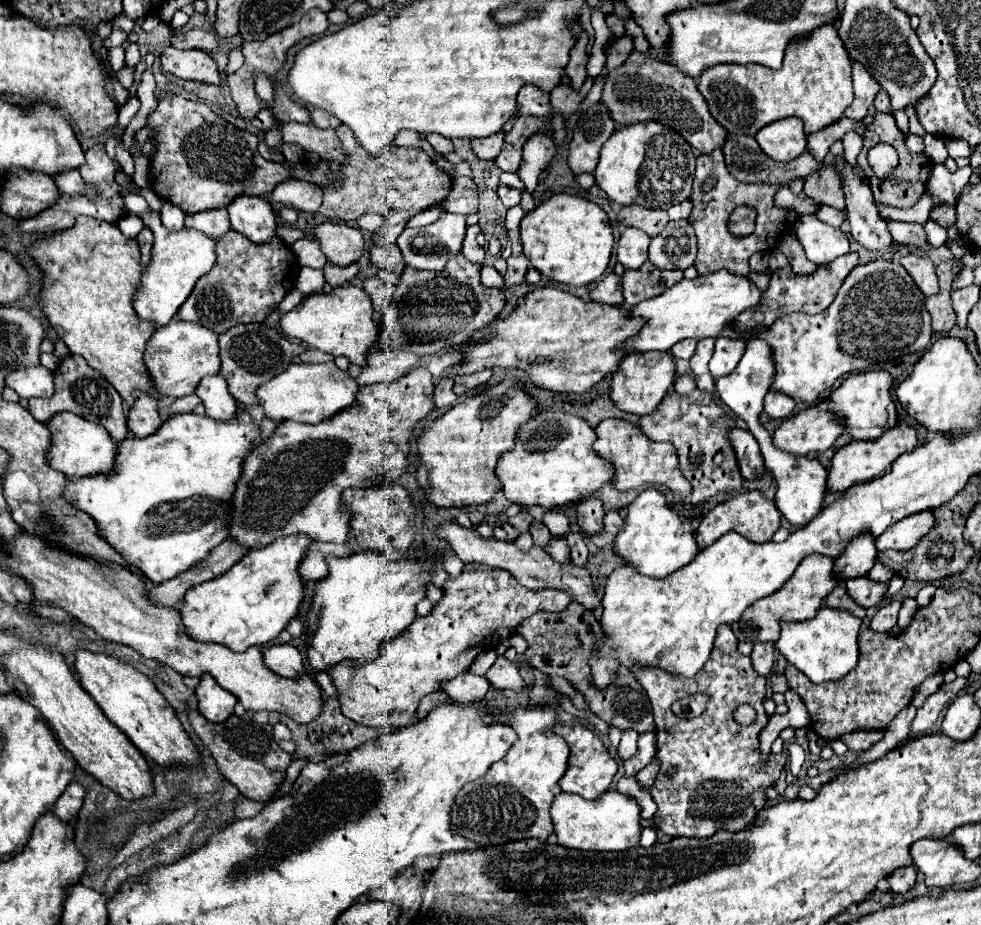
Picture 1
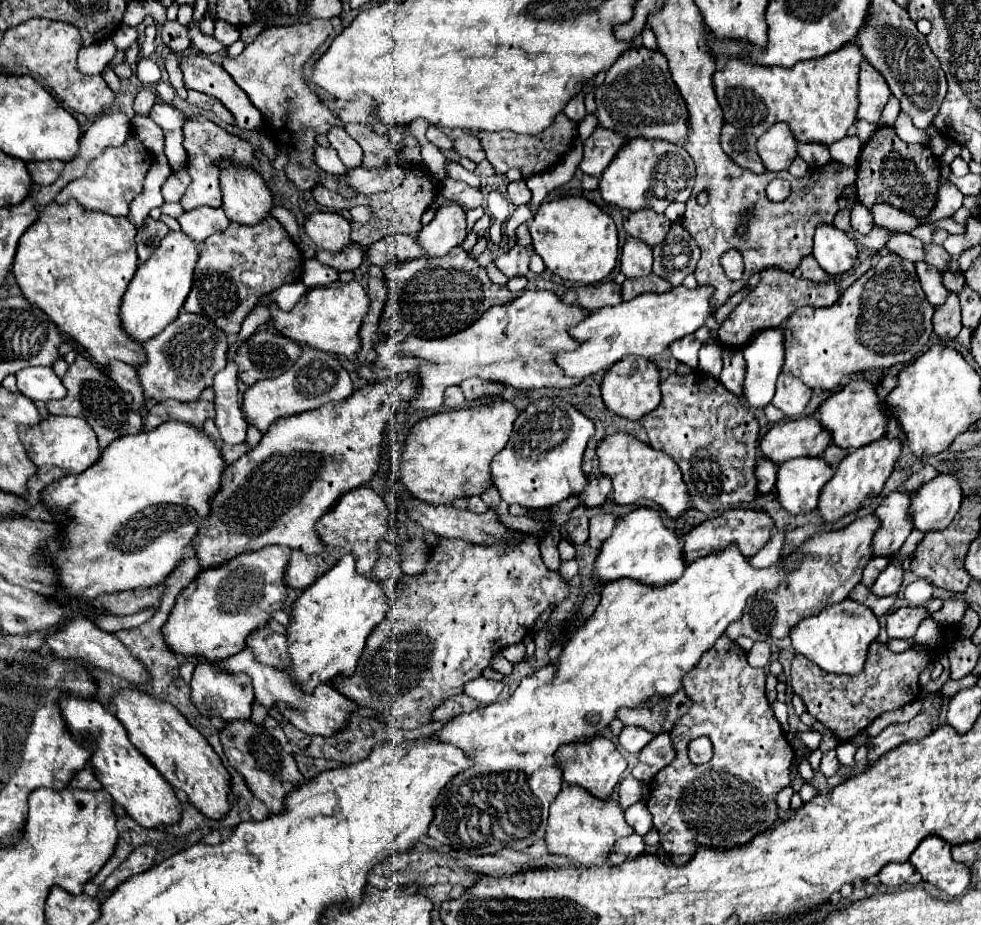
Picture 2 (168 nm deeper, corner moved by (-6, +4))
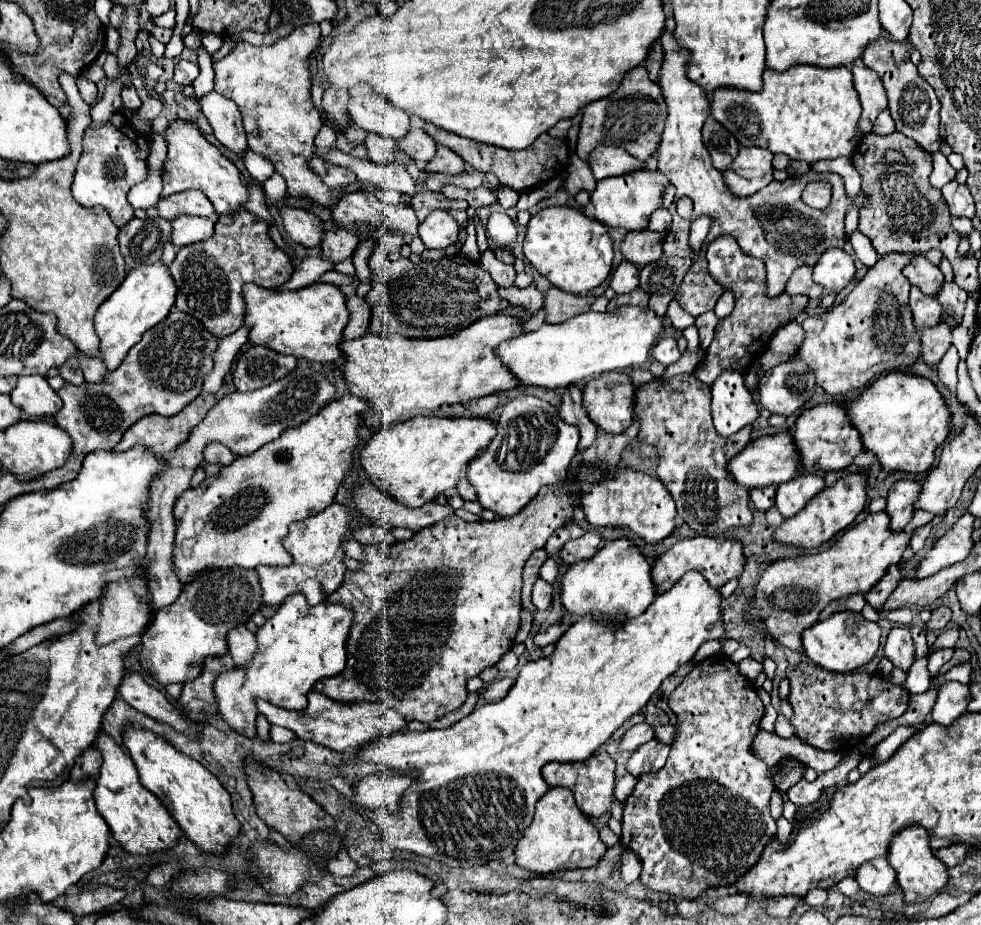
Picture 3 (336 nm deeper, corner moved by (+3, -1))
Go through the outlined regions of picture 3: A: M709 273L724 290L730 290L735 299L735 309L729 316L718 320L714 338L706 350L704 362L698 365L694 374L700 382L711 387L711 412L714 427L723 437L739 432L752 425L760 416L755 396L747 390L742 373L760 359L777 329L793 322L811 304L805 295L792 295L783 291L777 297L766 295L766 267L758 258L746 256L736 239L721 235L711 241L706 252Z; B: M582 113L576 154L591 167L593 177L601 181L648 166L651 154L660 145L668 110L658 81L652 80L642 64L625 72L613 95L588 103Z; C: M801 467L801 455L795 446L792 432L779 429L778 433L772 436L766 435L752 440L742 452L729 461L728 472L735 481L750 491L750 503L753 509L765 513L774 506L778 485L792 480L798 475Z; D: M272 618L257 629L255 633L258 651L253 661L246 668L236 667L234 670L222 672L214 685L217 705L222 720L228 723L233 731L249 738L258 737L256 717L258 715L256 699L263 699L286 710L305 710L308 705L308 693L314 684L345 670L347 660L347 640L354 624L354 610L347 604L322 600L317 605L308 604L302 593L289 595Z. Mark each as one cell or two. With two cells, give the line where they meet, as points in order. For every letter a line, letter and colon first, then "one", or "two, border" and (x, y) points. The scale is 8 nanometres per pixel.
A: two, border (741, 373), (732, 369), (723, 371), (712, 382), (711, 386)
B: two, border (586, 161), (588, 155), (597, 146), (609, 144), (622, 147), (631, 155), (647, 162)
C: two, border (777, 486), (769, 484), (749, 490)
D: one

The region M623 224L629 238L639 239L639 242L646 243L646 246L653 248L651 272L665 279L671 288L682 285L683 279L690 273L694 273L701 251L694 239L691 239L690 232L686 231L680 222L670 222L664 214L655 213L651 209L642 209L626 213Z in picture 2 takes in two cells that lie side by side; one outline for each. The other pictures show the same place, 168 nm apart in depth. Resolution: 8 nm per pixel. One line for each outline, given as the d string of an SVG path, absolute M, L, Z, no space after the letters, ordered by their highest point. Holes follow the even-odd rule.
M651 209L626 213L623 224L629 238L639 239L651 248L664 241L671 227L670 220L664 214Z
M674 221L664 241L653 248L651 272L665 279L671 288L676 288L687 275L694 273L700 257L701 251L690 232Z

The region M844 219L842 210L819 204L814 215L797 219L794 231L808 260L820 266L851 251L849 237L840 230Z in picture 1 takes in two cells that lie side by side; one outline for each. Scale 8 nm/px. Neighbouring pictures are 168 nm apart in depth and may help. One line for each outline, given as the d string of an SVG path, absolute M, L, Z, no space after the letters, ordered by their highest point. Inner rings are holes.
M818 204L818 207L816 207L816 213L814 213L814 215L817 219L820 219L820 221L839 228L845 219L842 210L836 209L835 207L830 207L829 205Z
M815 215L800 216L794 231L806 253L806 258L819 266L831 263L839 255L851 251L849 237L839 227L828 225Z

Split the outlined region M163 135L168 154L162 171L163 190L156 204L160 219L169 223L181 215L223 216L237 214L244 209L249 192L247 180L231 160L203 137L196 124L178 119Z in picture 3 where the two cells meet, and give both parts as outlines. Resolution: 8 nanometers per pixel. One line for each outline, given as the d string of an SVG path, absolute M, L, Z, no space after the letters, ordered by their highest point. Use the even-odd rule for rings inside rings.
M178 119L168 126L163 135L168 154L162 171L161 197L167 198L184 190L198 189L213 203L217 216L237 214L244 209L249 192L246 186L247 180L231 160L203 137L196 124Z
M198 189L184 190L167 198L161 197L156 207L160 219L167 223L181 215L197 217L216 215L213 203Z

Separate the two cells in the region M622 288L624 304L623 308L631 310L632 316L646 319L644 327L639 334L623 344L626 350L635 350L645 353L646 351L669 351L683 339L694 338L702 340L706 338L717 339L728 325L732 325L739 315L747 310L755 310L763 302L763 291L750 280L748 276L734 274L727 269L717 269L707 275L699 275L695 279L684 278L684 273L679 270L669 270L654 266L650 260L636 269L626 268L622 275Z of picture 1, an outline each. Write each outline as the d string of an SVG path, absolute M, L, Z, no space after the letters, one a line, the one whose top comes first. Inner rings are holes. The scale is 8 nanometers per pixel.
M650 260L639 268L626 268L622 275L623 308L632 310L640 302L659 297L682 279L685 278L681 270L659 268Z
M717 269L695 279L682 279L669 287L659 297L638 303L631 310L632 316L646 319L639 334L623 344L626 350L669 351L683 339L717 339L728 325L747 310L755 310L763 302L763 291L748 276L734 274L727 269Z

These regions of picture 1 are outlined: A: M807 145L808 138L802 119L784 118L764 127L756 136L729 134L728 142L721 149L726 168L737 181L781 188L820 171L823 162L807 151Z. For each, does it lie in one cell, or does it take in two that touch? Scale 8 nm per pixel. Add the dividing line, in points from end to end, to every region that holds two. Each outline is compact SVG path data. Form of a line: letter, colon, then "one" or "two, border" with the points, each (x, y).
A: two, border (755, 136), (757, 144), (775, 160), (787, 161), (806, 151)

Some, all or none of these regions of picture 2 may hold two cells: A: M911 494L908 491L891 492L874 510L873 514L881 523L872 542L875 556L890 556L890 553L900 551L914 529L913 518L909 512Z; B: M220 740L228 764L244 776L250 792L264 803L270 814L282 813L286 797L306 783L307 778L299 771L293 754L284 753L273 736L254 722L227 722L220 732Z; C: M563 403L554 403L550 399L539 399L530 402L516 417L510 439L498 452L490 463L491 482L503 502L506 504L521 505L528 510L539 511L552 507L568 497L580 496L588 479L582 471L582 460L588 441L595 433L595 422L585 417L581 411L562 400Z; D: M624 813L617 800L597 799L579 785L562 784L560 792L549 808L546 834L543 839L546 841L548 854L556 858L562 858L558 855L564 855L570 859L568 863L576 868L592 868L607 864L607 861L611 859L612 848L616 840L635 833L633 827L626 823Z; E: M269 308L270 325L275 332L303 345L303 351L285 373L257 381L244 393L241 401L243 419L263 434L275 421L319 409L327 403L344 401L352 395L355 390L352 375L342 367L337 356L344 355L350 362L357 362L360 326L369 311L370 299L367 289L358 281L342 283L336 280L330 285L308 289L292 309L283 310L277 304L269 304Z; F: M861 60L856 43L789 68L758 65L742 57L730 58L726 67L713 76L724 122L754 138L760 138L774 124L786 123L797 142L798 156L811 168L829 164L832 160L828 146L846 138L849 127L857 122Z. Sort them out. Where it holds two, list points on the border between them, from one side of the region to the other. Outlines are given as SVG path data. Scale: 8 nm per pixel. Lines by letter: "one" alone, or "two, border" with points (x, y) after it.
A: one
B: one
C: one
D: one
E: two, border (303, 346), (307, 345), (312, 348), (318, 348), (336, 356)
F: two, border (797, 142), (817, 142), (827, 146)

